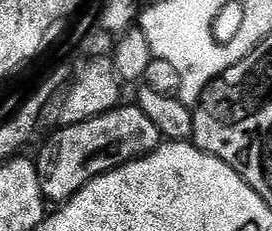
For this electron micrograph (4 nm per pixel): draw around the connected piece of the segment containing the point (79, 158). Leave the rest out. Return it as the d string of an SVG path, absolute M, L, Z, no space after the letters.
M134 103L126 104L85 122L63 124L44 142L39 156L34 157L44 200L55 206L64 204L93 178L111 172L131 160L147 156L159 147L159 131L146 116L145 110Z

